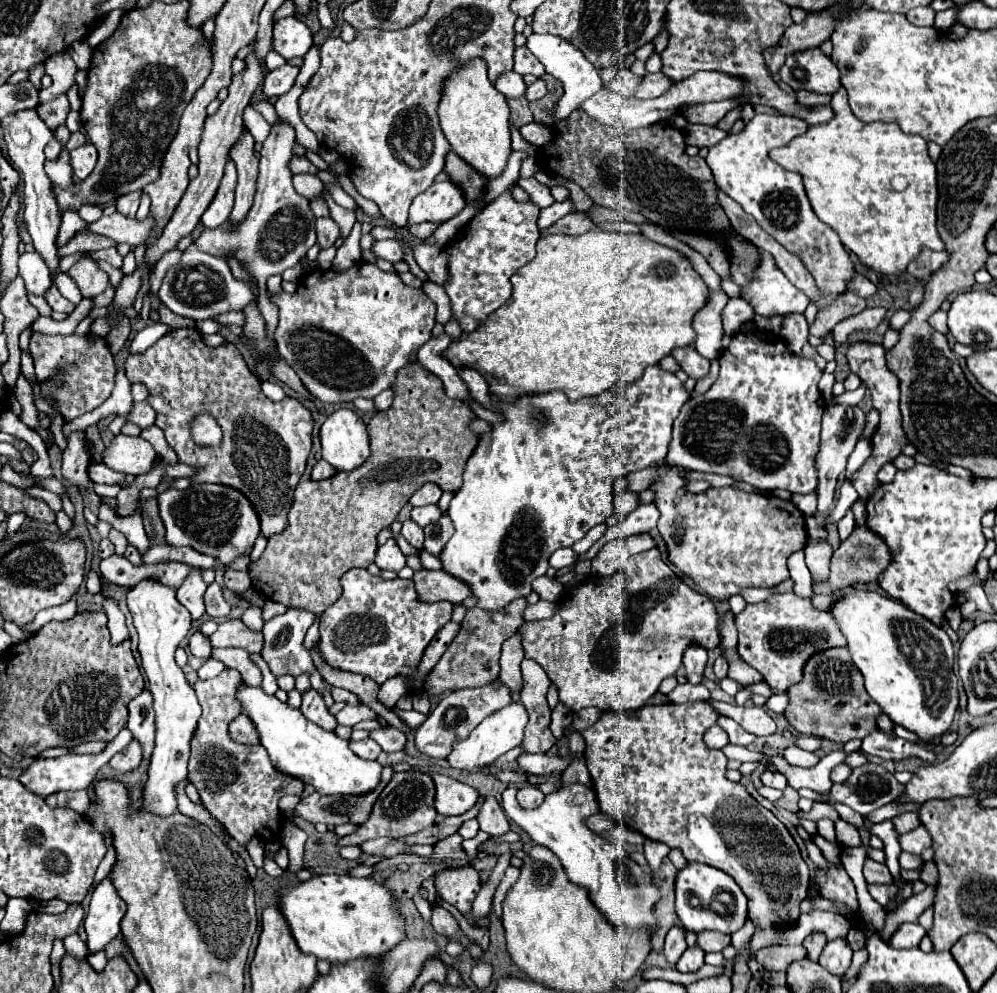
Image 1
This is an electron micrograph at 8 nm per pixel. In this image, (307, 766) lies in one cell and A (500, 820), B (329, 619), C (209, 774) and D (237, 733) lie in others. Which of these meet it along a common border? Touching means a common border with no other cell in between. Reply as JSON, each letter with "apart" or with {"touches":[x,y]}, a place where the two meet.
{"A":"apart","B":"apart","C":{"touches":[277,768]},"D":{"touches":[253,725]}}

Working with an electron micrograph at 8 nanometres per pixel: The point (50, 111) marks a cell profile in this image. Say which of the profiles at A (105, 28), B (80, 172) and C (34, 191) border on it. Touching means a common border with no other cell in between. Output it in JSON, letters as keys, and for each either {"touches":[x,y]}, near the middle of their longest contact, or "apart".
{"A":"apart","B":"apart","C":{"touches":[43,121]}}

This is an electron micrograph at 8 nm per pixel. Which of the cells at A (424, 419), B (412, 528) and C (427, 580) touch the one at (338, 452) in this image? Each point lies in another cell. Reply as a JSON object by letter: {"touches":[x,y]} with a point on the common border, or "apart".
{"A":{"touches":[368,455]},"B":"apart","C":"apart"}

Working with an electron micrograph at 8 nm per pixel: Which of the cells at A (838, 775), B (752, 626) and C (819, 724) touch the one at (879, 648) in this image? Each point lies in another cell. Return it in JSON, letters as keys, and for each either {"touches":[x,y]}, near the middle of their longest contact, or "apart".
{"A":"apart","B":{"touches":[839,627]},"C":{"touches":[863,679]}}

